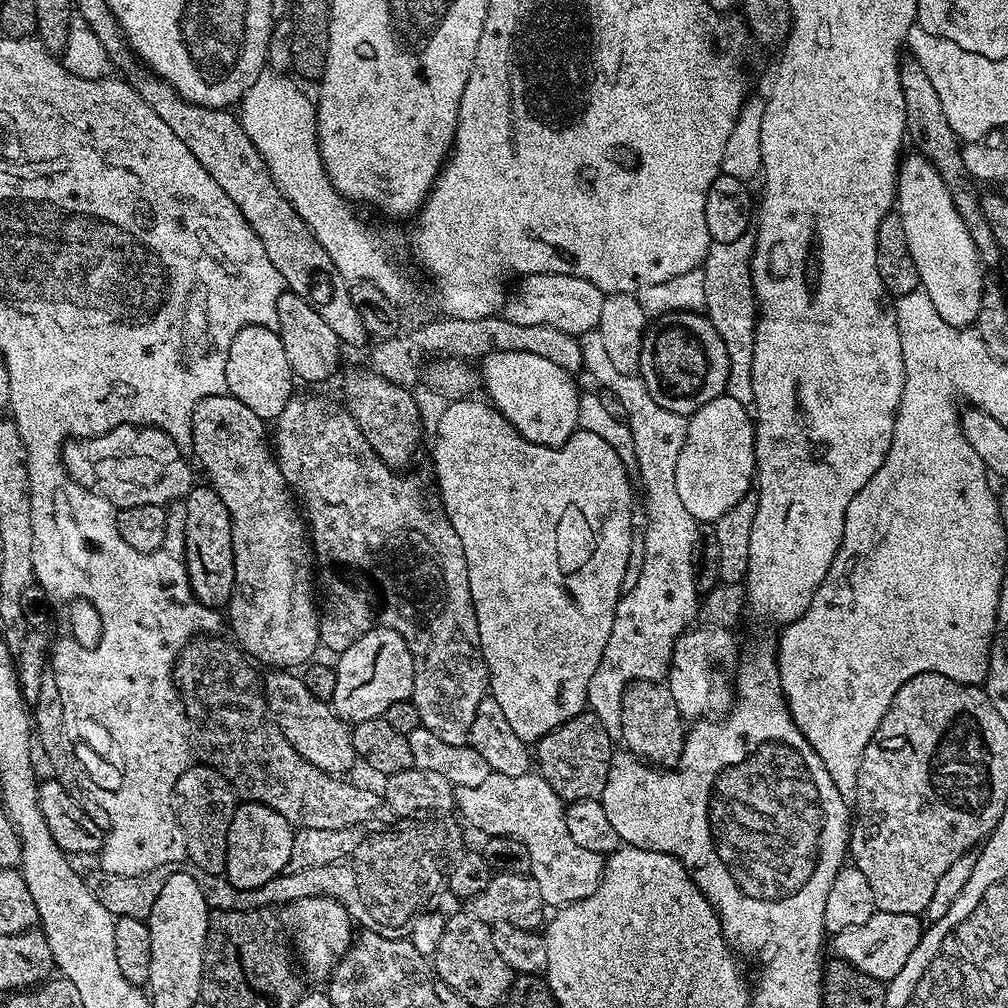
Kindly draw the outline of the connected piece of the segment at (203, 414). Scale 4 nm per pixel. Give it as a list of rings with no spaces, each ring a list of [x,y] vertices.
[[[207,396],[202,398],[202,402],[198,402],[198,406],[194,406],[192,411],[192,450],[191,455],[200,459],[200,464],[204,467],[204,472],[208,475],[207,483],[216,491],[218,498],[222,498],[222,502],[226,502],[228,513],[232,515],[232,549],[234,550],[234,590],[232,596],[228,599],[226,605],[226,624],[232,627],[235,643],[253,661],[261,660],[267,667],[272,670],[296,670],[301,666],[307,665],[313,659],[312,656],[316,652],[316,648],[321,647],[320,642],[320,612],[318,611],[318,596],[312,593],[312,564],[314,565],[314,552],[310,547],[310,536],[306,531],[305,521],[296,513],[297,505],[294,503],[293,493],[288,487],[286,478],[282,474],[279,464],[276,462],[273,449],[270,447],[270,436],[264,433],[266,428],[265,421],[258,418],[258,414],[254,414],[254,410],[250,410],[250,406],[246,406],[242,402],[238,402],[238,398],[229,396]]]

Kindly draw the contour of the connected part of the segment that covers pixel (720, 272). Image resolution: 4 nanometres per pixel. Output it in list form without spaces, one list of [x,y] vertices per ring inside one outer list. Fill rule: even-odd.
[[[753,231],[747,232],[740,238],[734,238],[731,242],[713,241],[711,246],[708,247],[707,256],[700,268],[704,276],[704,314],[722,338],[723,345],[726,346],[728,374],[725,395],[734,398],[736,401],[745,401],[746,392],[752,389],[753,342],[756,340],[756,317],[758,315],[751,273],[754,245],[756,245],[756,235]]]

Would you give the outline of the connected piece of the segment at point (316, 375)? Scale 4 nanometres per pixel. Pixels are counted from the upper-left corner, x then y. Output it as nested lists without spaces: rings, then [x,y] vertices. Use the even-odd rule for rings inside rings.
[[[285,290],[278,298],[278,331],[280,341],[286,350],[286,362],[290,362],[293,377],[297,381],[309,380],[316,384],[319,380],[328,380],[336,372],[340,364],[340,348],[342,341],[330,326],[326,326],[314,306],[306,302],[306,298],[298,298],[298,294]]]

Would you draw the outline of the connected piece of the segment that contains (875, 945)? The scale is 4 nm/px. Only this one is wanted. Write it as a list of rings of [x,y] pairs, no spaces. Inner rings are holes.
[[[876,911],[870,919],[862,922],[862,926],[854,926],[847,928],[841,932],[835,933],[830,940],[830,948],[832,948],[839,959],[850,962],[858,971],[865,972],[870,978],[881,982],[890,982],[898,974],[898,970],[902,970],[902,966],[906,966],[906,958],[918,946],[922,935],[922,922],[920,916],[911,916],[910,914],[890,914],[889,912]]]

